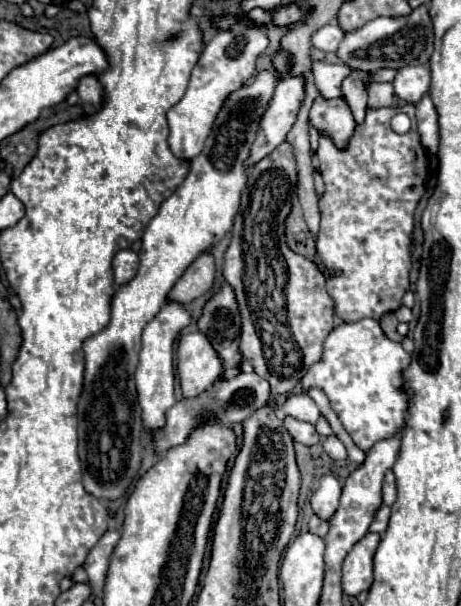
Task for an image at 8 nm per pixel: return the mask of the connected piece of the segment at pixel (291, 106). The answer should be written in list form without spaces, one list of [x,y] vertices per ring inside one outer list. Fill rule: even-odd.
[[[287,78],[277,84],[273,98],[267,104],[267,110],[261,116],[257,138],[251,144],[245,168],[255,166],[285,140],[287,132],[295,124],[295,116],[301,102],[303,102],[303,78]]]

